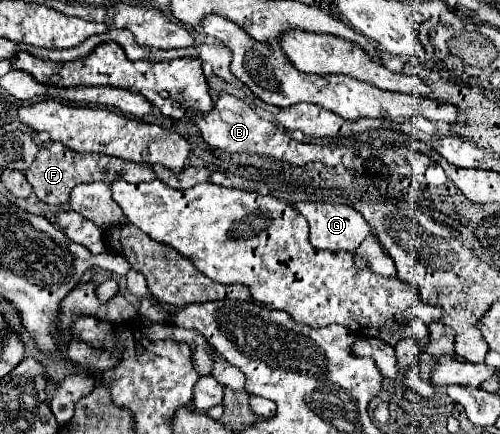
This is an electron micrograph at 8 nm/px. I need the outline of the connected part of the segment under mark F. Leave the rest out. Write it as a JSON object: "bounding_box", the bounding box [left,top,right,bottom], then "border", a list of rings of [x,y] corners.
{"bounding_box":[24,149,156,205],"border":[[[40,149],[34,163],[30,165],[30,169],[24,171],[24,175],[26,175],[28,183],[34,187],[36,197],[48,205],[68,203],[68,195],[70,195],[72,187],[76,187],[80,183],[92,183],[92,181],[112,183],[116,179],[130,183],[141,183],[150,182],[156,178],[152,166],[147,163],[126,161],[98,153],[76,153],[72,149],[64,149],[58,155],[52,155],[50,149]]]}

